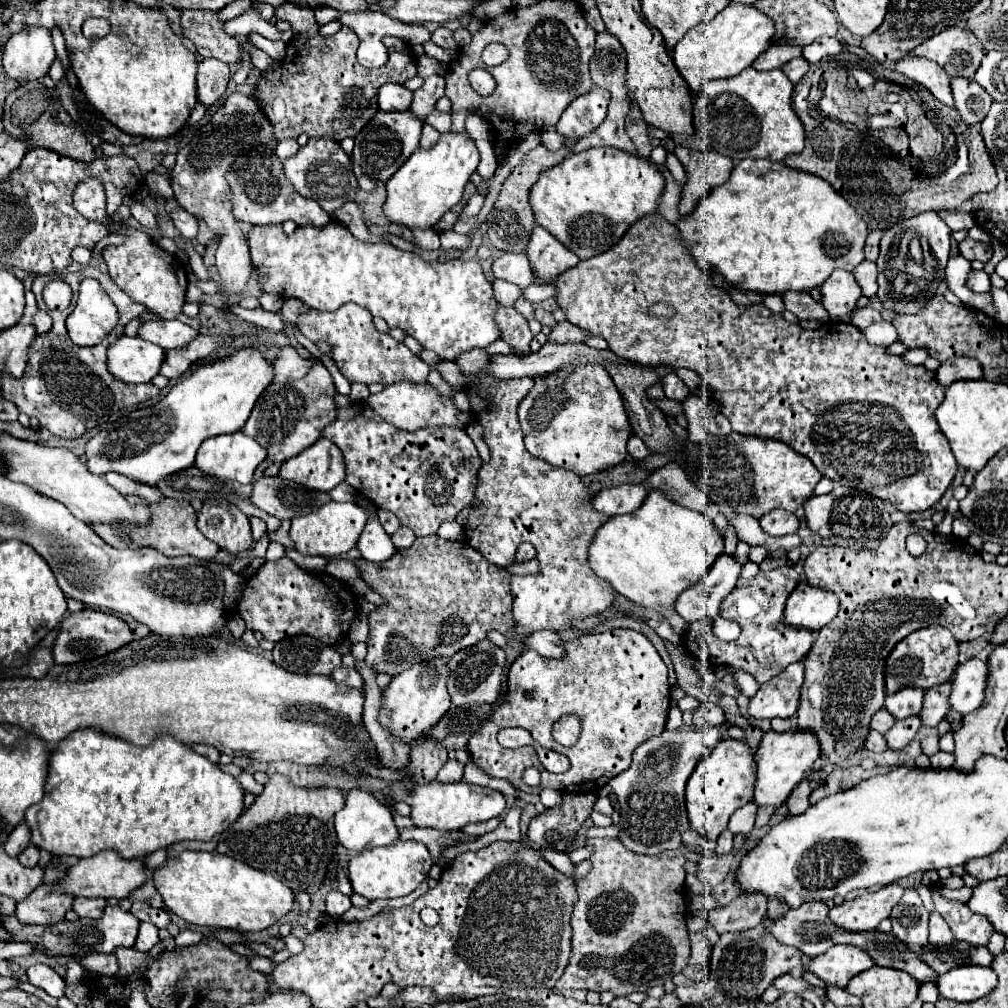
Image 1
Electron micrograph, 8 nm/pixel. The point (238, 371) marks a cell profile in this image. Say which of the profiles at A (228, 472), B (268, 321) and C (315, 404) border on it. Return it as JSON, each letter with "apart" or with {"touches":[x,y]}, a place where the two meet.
{"A":{"touches":[208,438]},"B":"apart","C":{"touches":[255,403]}}

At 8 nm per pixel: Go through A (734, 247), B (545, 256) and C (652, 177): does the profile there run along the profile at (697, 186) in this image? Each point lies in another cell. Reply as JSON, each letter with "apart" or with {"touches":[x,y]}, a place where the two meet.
{"A":{"touches":[709,191]},"B":"apart","C":"apart"}

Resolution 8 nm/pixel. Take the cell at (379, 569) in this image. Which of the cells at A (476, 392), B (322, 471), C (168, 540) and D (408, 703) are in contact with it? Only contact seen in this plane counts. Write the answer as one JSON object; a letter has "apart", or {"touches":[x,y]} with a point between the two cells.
{"A":{"touches":[483,556]},"B":"apart","C":"apart","D":{"touches":[417,663]}}

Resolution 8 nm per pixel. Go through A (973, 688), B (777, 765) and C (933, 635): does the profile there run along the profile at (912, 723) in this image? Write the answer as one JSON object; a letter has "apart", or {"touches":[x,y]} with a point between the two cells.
{"A":"apart","B":"apart","C":"apart"}

